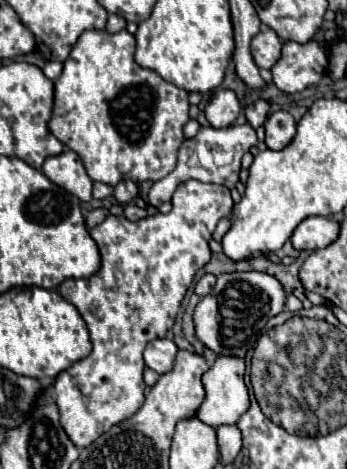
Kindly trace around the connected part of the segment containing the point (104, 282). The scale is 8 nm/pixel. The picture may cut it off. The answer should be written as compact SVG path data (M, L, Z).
M189 179L177 187L173 195L173 209L169 213L149 215L139 221L129 221L127 217L109 215L103 223L91 229L91 237L95 239L101 251L101 259L103 259L101 269L89 279L67 279L57 287L59 295L77 307L79 315L87 325L89 339L93 345L91 353L85 359L77 361L75 365L59 373L55 379L55 401L59 405L61 425L69 435L69 439L79 449L91 445L113 425L129 419L143 405L145 343L165 337L167 331L173 327L181 301L189 285L193 283L193 277L201 267L205 267L211 261L211 249L209 249L211 231L215 231L221 217L231 215L231 209L233 209L233 199L227 187Z

